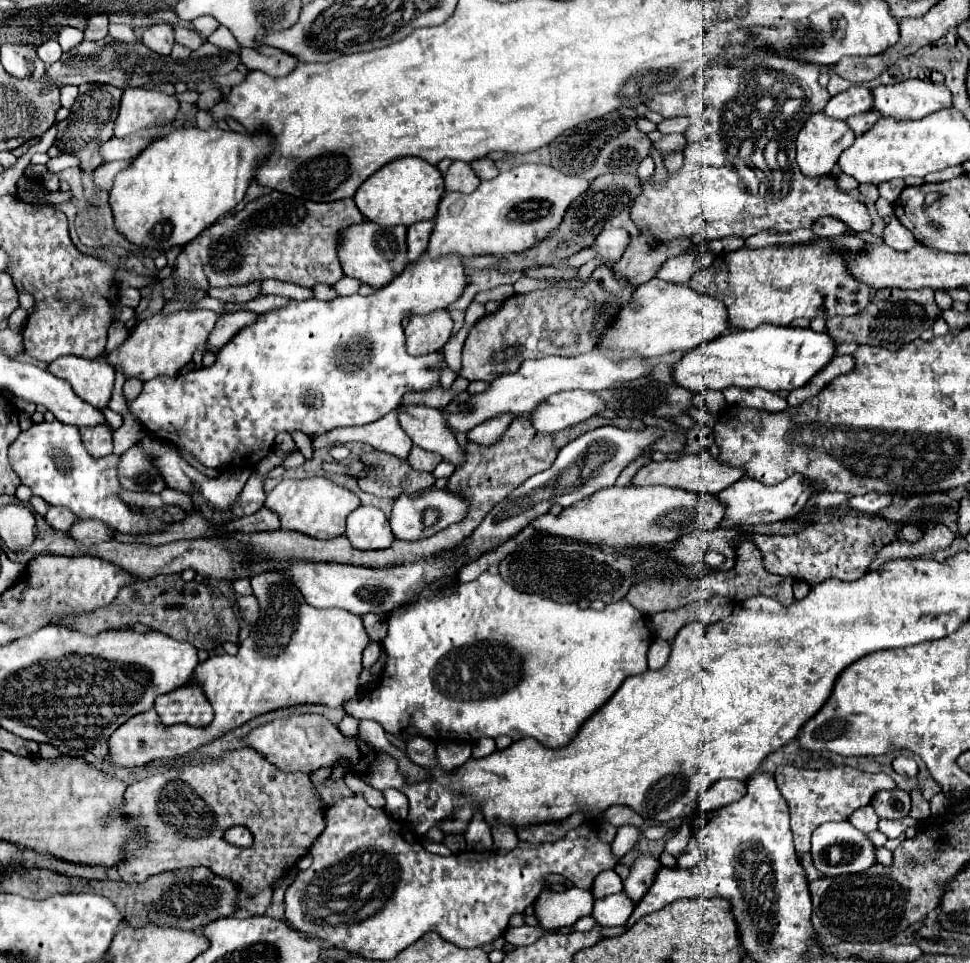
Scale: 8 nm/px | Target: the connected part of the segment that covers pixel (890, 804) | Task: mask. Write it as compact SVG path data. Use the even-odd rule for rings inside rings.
M893 789L893 791L879 791L873 801L871 801L875 813L883 819L901 819L909 815L909 795L901 789Z

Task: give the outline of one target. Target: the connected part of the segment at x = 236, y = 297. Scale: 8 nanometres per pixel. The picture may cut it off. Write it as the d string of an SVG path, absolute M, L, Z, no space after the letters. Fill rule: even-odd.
M249 283L243 287L227 287L227 289L209 289L207 295L223 295L223 301L231 301L231 303L247 303L251 299L255 299L261 293L261 283Z

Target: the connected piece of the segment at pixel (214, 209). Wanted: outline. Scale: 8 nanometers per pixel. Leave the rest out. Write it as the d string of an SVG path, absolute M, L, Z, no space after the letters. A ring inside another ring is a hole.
M177 127L167 137L151 143L139 157L131 161L127 169L115 177L109 191L115 229L127 241L145 249L169 251L171 247L183 247L243 199L249 181L253 181L257 163L269 155L271 147L271 137L267 133L239 135L221 129L201 131L197 127Z

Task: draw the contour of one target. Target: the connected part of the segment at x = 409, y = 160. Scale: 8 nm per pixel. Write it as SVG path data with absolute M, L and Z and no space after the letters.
M403 157L387 163L383 169L373 173L355 193L357 209L365 215L365 219L383 225L413 225L417 221L433 219L437 215L437 205L445 193L443 175L439 169L417 157Z

